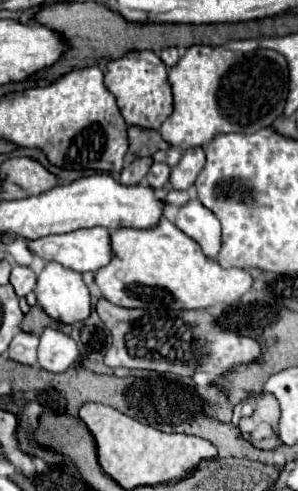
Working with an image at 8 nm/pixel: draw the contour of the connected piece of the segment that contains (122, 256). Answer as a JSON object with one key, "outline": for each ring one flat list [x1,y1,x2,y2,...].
{"outline":[[166,217,150,229,116,229,112,233,114,259,96,271,96,285,102,297,120,307,140,309,208,309,218,303,238,301,250,287,252,275,246,269,224,269,208,259,200,245,184,235]]}

